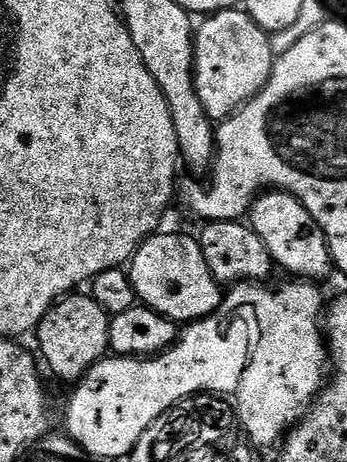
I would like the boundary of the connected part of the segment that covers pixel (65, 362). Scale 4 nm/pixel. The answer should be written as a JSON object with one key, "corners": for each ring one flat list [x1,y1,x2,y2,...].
{"corners":[[72,293,56,302,54,307,50,307,49,310,45,313,45,317,39,322,39,326,37,328,37,336,39,335,39,351,38,354,41,356,43,354,43,359,47,362,47,367,52,371,53,374,56,375,59,379,64,379,68,385,74,384,76,381,83,378,84,375,87,374,87,370,94,365,94,363,98,363,100,359,104,358,108,354,109,351,109,325,111,324,110,318,106,311,101,309,101,305,97,305,97,301,93,301,90,297,90,294,87,293]]}

